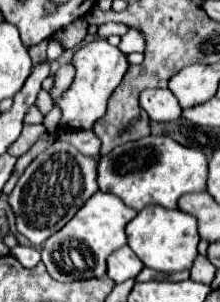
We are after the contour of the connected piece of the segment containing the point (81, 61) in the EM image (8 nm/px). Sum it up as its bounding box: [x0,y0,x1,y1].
[54,38,130,130]

